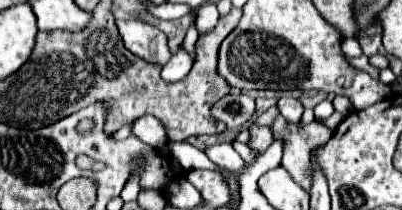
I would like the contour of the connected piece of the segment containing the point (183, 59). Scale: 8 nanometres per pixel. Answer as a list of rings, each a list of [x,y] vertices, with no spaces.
[[[179,49],[171,57],[171,61],[161,69],[161,75],[163,75],[163,79],[167,79],[167,83],[175,83],[191,71],[191,65],[193,65],[193,59],[183,49]]]

